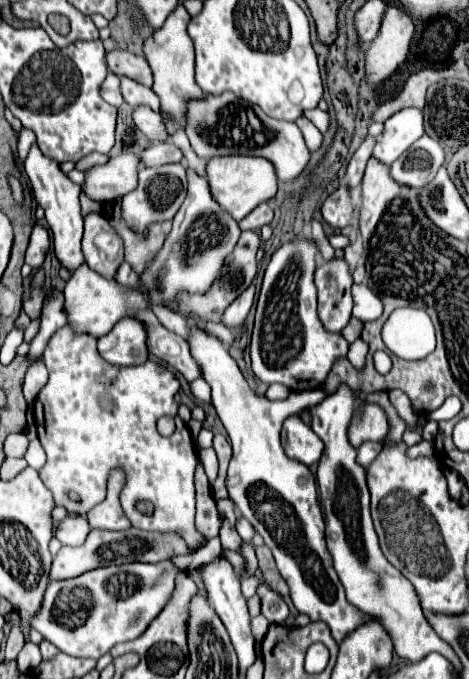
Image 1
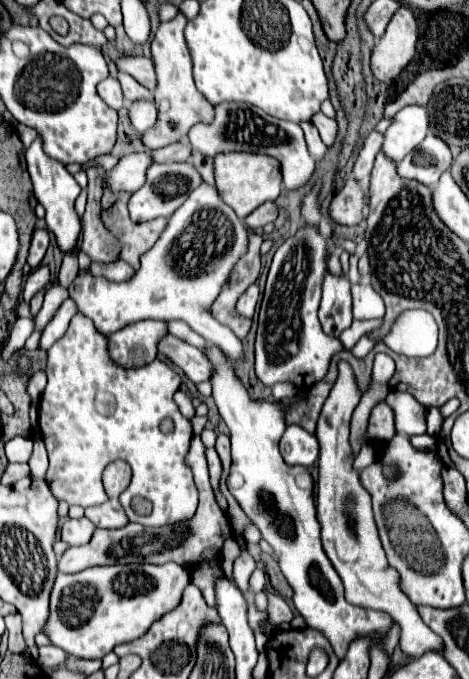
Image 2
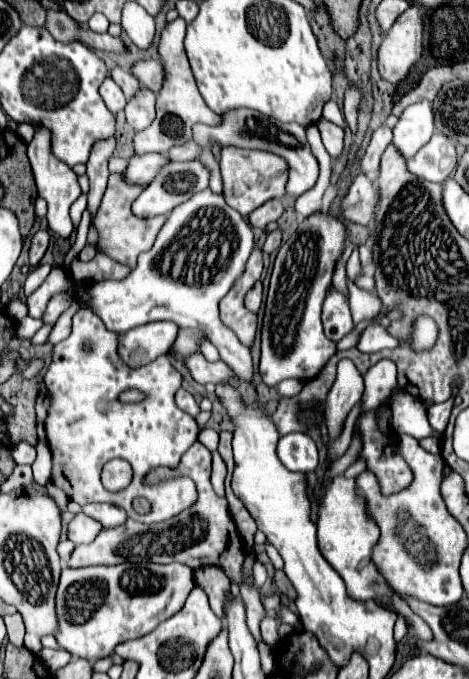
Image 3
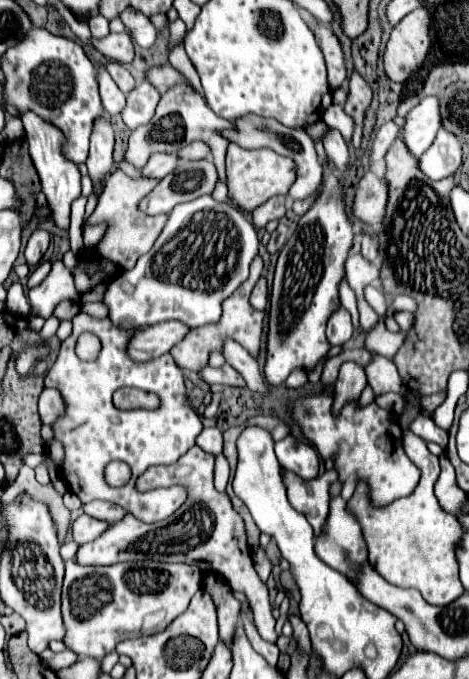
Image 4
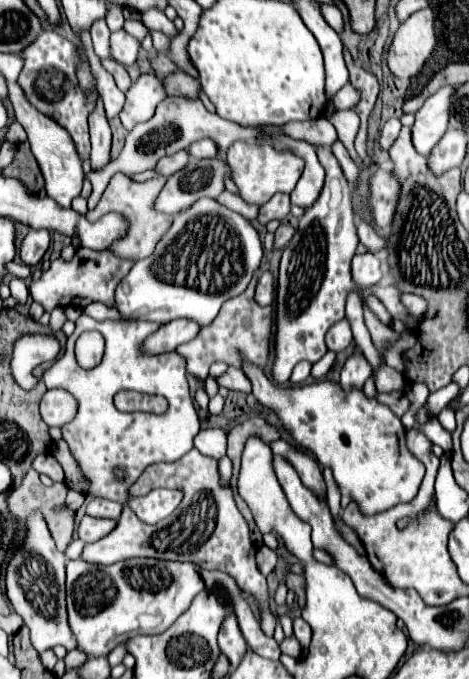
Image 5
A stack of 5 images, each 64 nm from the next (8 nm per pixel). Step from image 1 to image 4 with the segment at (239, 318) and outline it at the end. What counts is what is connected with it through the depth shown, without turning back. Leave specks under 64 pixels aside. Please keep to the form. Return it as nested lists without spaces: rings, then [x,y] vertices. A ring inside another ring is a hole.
[[[260,278],[250,294],[250,306],[256,310],[264,310],[268,304],[268,288],[266,288],[266,278]]]

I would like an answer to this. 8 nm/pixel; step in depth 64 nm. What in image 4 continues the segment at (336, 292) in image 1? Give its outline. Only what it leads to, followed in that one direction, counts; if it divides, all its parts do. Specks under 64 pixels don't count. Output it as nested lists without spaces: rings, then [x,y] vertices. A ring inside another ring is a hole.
[[[344,306],[336,308],[330,318],[328,318],[328,328],[326,328],[326,336],[328,336],[328,342],[332,346],[338,346],[338,344],[346,344],[350,340],[354,332],[354,326],[352,326],[352,320],[350,320],[350,314]]]

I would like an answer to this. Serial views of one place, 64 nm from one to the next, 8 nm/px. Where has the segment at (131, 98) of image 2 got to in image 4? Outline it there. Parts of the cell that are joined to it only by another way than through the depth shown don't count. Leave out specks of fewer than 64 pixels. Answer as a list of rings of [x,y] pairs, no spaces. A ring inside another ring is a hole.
[[[108,62],[106,70],[110,72],[110,76],[114,78],[114,82],[118,84],[118,88],[120,88],[124,94],[128,94],[128,92],[134,88],[136,82],[134,82],[132,74],[130,74],[122,64],[118,64],[118,62]]]

